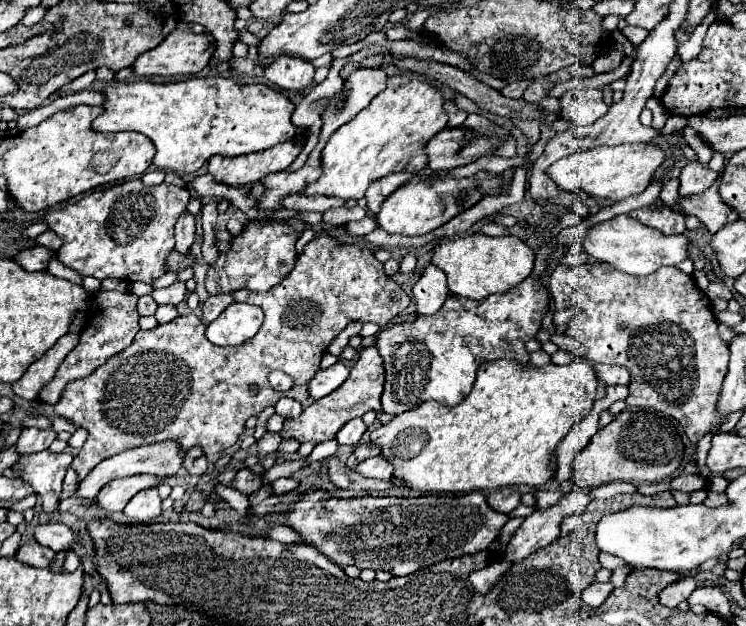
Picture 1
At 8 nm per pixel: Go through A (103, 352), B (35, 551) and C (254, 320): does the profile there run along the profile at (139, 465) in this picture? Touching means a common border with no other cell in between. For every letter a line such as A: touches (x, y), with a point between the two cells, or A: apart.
A: apart
B: apart
C: apart

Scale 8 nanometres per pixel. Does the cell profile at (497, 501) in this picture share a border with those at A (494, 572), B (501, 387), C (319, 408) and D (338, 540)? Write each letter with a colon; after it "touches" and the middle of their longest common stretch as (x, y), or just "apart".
A: apart
B: touches (502, 487)
C: apart
D: touches (493, 507)

